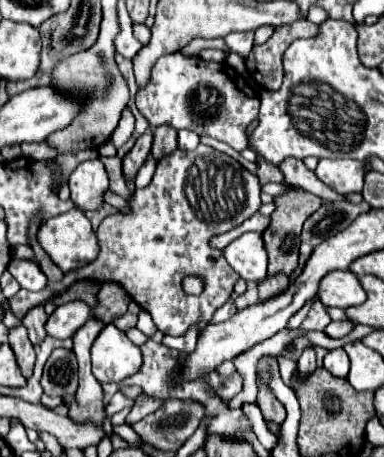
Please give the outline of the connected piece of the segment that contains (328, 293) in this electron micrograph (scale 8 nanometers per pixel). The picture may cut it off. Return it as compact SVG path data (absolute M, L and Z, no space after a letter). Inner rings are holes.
M332 271L328 273L318 289L318 297L328 307L348 309L366 301L364 287L352 271Z

